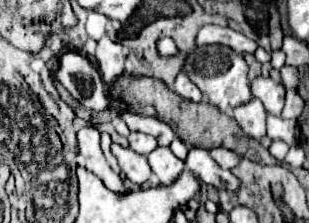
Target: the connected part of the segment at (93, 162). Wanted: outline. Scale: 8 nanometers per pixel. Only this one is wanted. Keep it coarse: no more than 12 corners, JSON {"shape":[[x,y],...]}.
{"shape":[[90,125],[77,133],[76,161],[112,191],[128,191],[108,167],[100,131]]}

